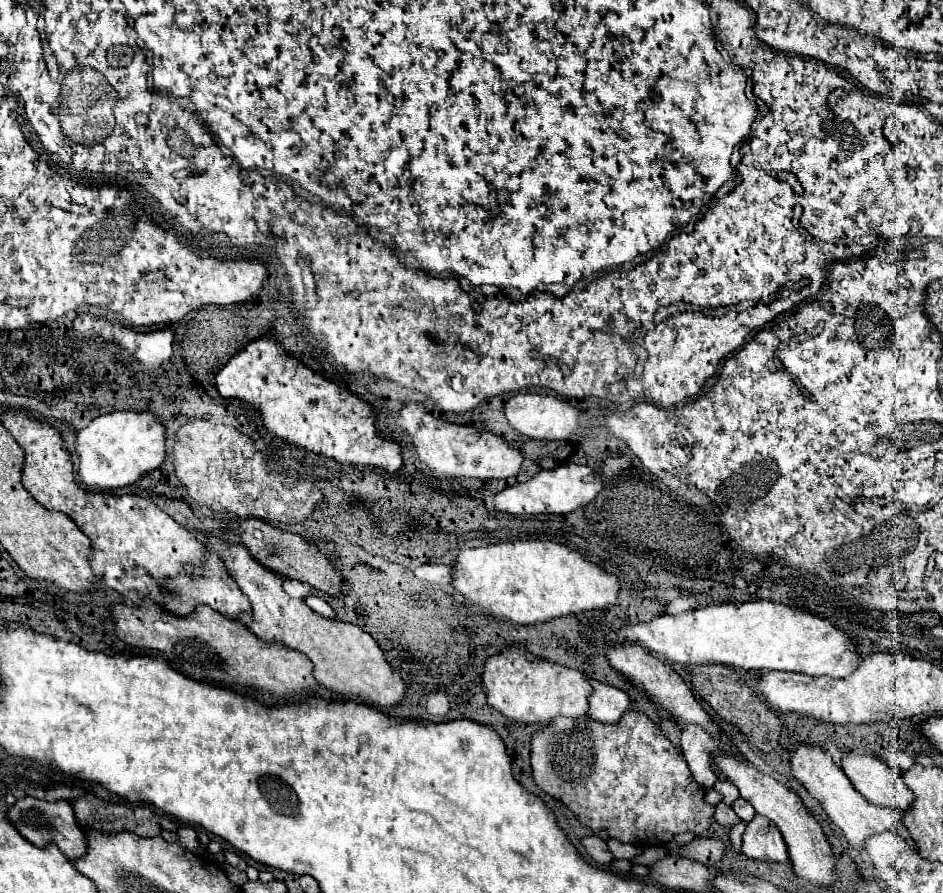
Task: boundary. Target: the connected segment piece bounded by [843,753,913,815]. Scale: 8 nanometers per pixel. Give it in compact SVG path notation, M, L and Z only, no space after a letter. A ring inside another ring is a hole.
M847 753L843 757L843 771L853 787L873 805L895 807L905 815L913 805L913 793L903 783L901 775L871 755Z

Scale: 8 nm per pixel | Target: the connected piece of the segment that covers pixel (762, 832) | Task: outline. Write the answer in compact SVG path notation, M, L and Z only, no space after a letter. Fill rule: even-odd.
M755 815L743 833L743 853L749 859L785 863L789 861L787 845L777 827L773 827L765 817Z

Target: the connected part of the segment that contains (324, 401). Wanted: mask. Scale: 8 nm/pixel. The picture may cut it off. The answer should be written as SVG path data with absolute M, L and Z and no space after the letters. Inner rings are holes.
M265 337L259 341L249 343L241 353L229 359L229 363L219 371L215 377L215 387L225 399L241 399L247 405L259 409L263 417L263 425L267 427L269 435L279 437L281 441L287 441L291 445L303 447L309 453L323 455L327 459L333 459L337 463L351 463L351 465L371 465L385 469L389 473L395 473L401 469L401 449L397 443L389 439L381 439L375 431L375 417L373 409L345 391L343 387L323 379L321 375L313 373L311 369L303 367L297 359L289 357L281 345L275 343L273 337Z

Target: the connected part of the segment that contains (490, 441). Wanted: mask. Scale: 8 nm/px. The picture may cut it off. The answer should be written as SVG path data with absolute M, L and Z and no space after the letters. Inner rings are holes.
M409 403L403 413L399 413L397 427L409 435L409 441L417 449L419 459L435 473L443 477L471 477L471 479L507 479L517 475L523 457L519 449L509 447L503 439L491 433L477 433L471 427L459 427L435 419L431 411L425 411L423 405Z

